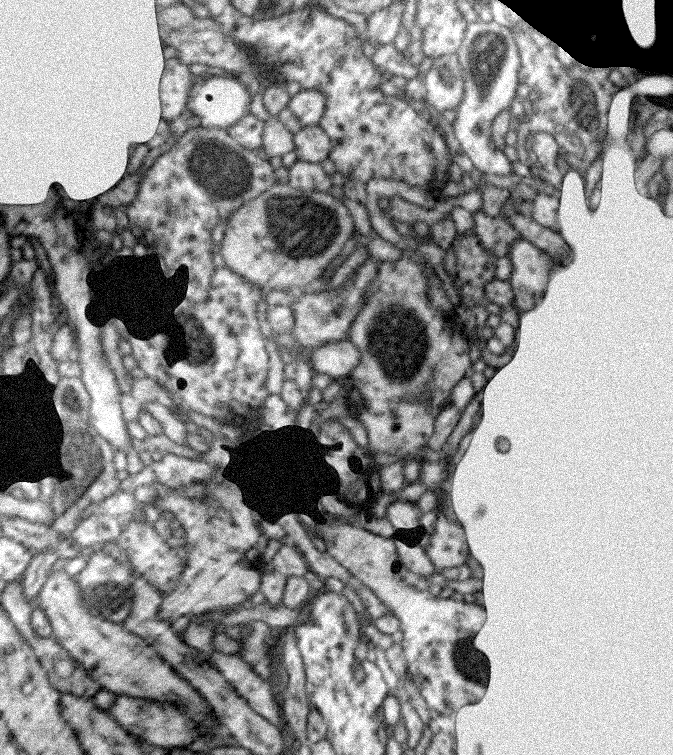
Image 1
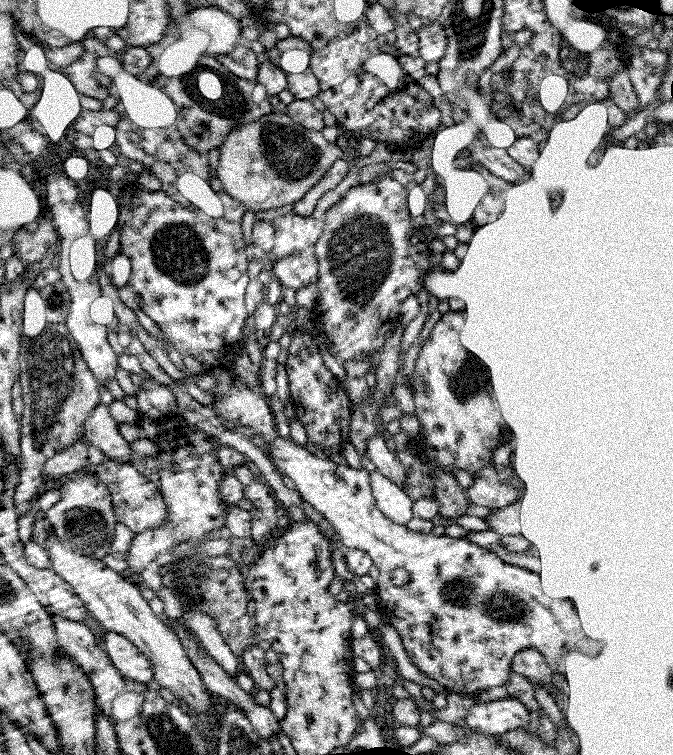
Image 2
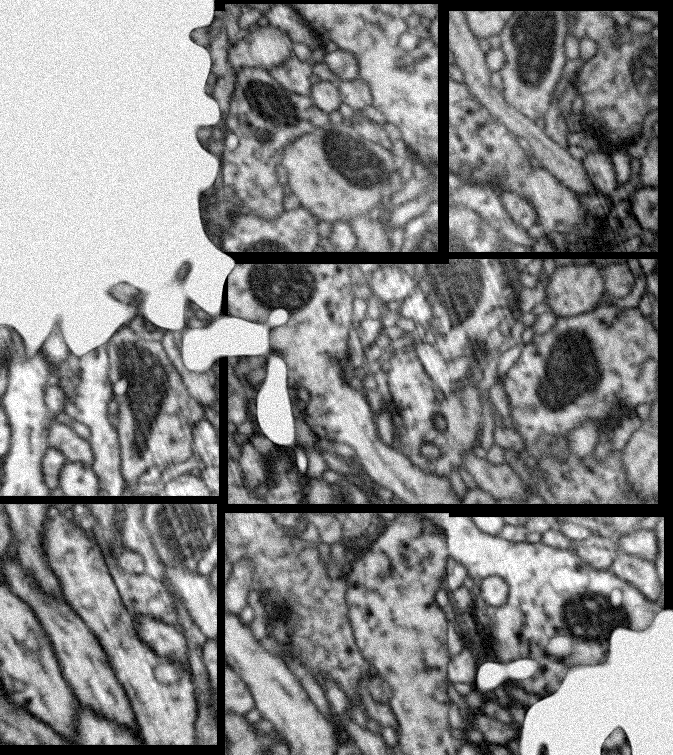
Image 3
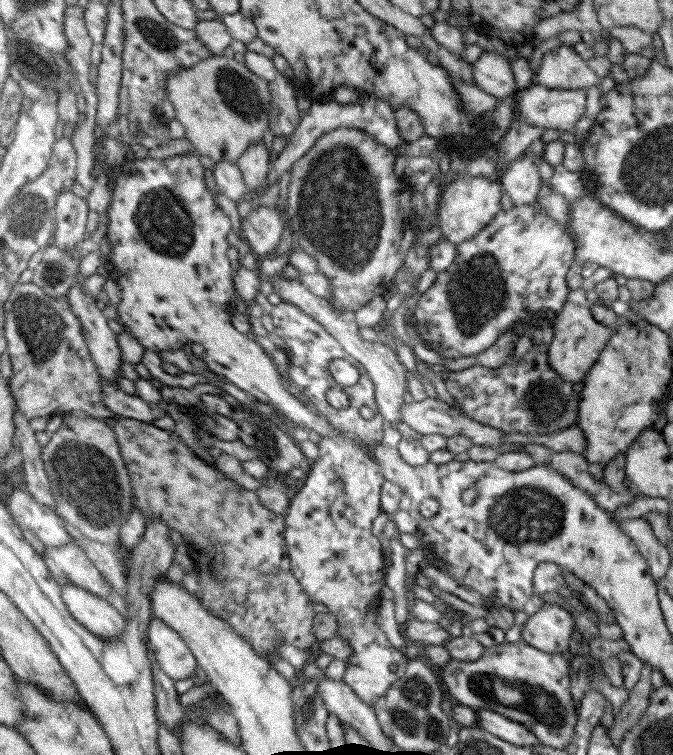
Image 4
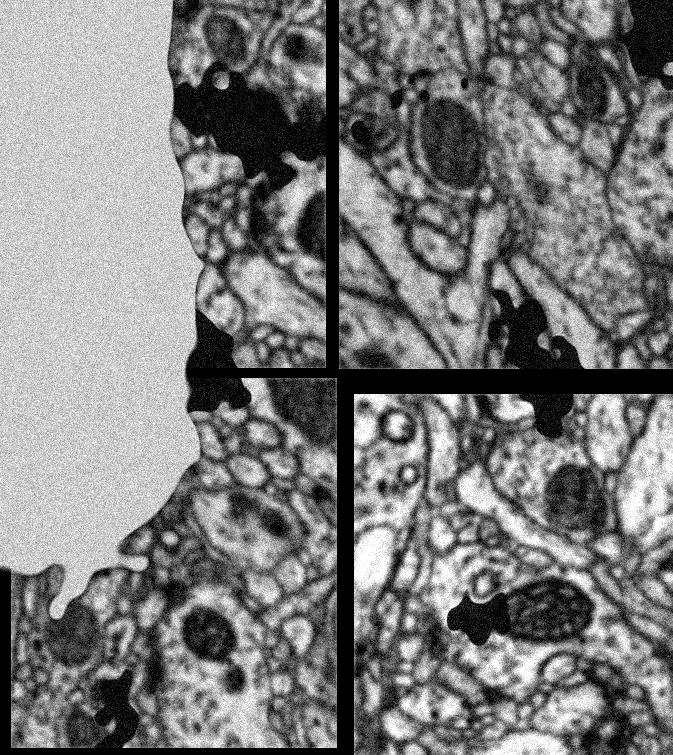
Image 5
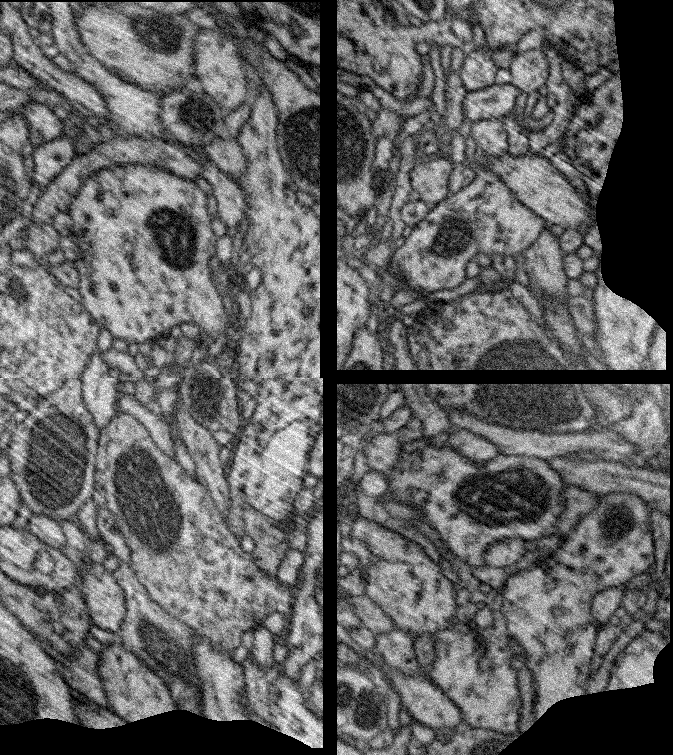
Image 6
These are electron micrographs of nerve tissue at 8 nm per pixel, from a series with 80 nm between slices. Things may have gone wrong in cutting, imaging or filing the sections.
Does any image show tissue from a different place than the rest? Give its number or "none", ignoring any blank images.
none

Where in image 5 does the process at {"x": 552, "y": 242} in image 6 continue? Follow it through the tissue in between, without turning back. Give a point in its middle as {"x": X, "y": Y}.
{"x": 607, "y": 441}

